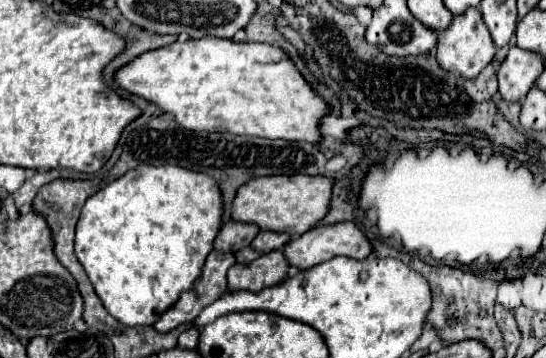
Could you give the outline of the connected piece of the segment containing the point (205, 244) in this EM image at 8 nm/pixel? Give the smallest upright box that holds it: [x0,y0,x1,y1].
[75,165,223,325]

